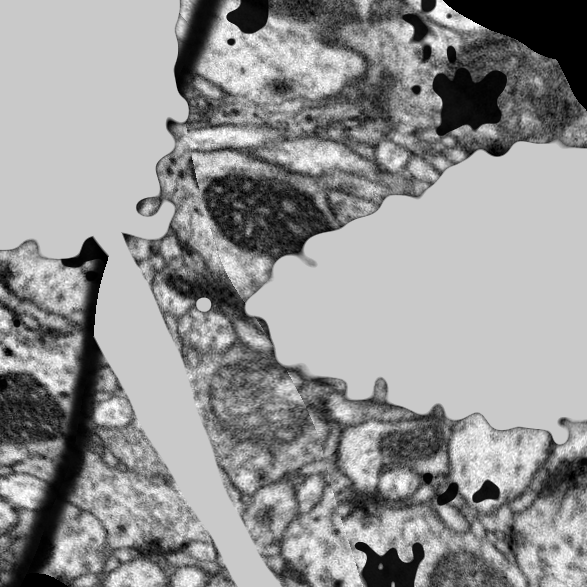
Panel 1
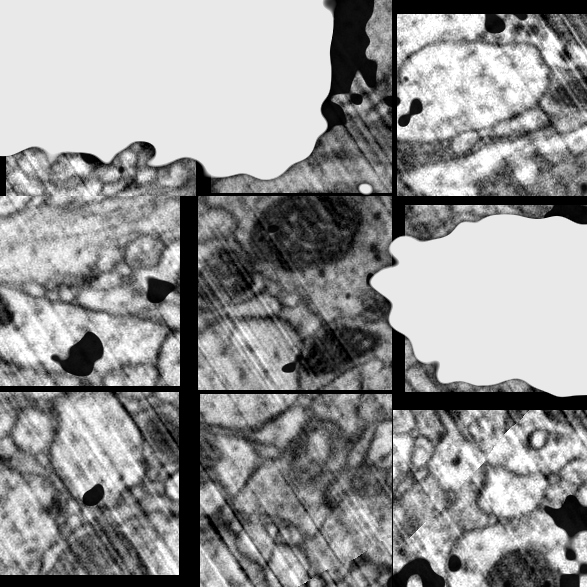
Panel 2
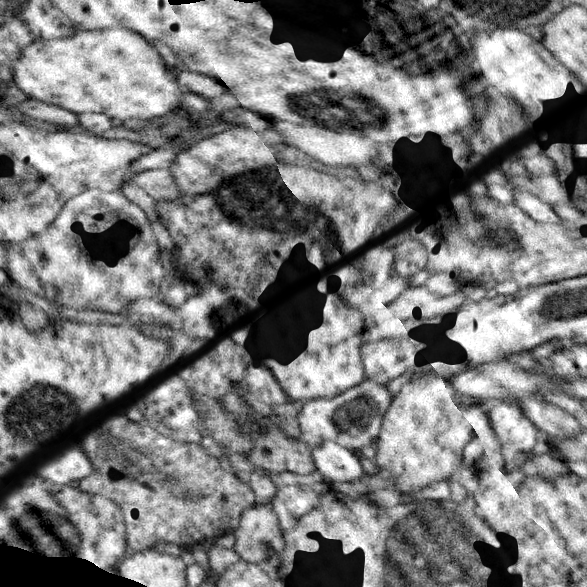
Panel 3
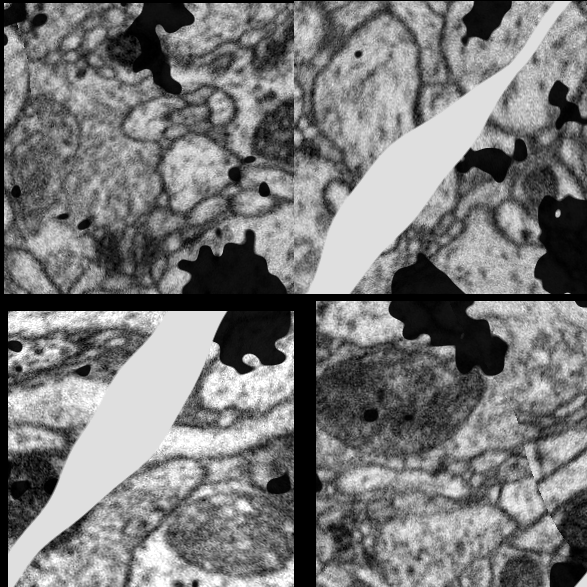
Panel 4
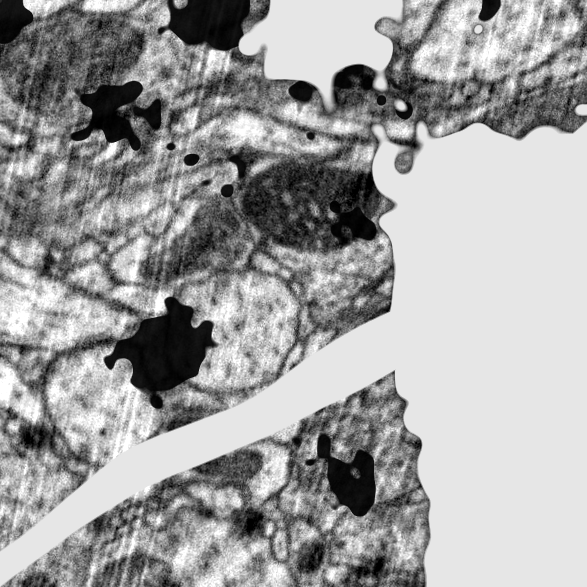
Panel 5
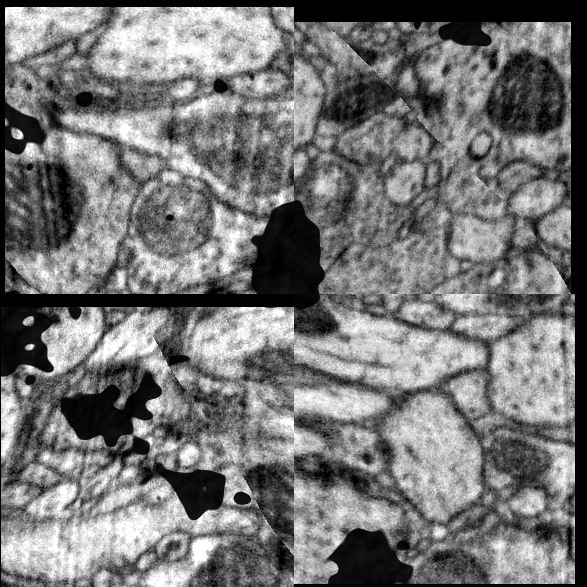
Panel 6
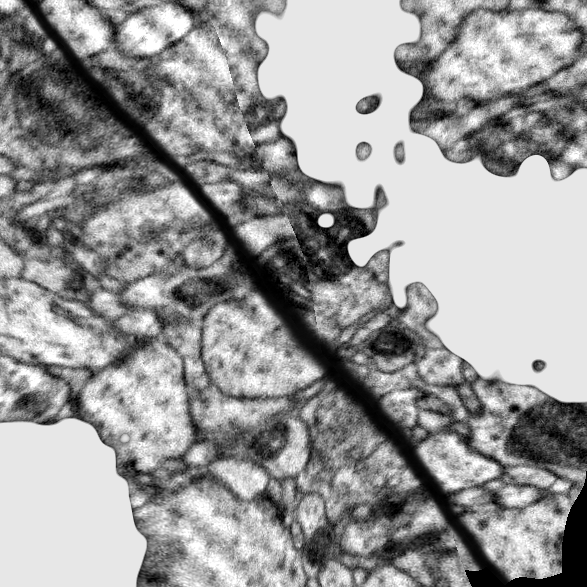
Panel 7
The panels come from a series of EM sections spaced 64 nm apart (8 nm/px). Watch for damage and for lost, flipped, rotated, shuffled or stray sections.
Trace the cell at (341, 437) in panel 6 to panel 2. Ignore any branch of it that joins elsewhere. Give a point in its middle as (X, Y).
(34, 432)

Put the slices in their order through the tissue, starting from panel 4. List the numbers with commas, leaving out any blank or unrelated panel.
4, 7, 5, 1, 6, 2, 3

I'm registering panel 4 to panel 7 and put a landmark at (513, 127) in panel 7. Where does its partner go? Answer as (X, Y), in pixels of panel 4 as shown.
(284, 452)

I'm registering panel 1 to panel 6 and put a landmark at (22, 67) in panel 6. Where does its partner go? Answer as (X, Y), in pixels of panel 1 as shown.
(244, 104)

